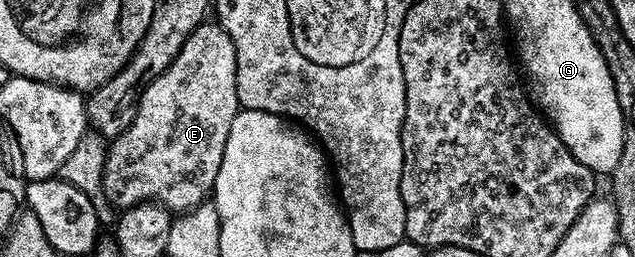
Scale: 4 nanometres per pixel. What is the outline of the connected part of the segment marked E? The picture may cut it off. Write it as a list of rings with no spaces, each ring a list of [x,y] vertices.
[[[203,21],[184,40],[184,48],[180,48],[176,60],[146,85],[129,128],[109,143],[103,188],[110,205],[127,208],[141,202],[159,202],[171,212],[185,212],[203,205],[213,195],[216,172],[220,172],[220,160],[224,160],[224,144],[228,144],[228,132],[232,132],[232,120],[236,120],[239,109],[232,36],[217,21]]]

